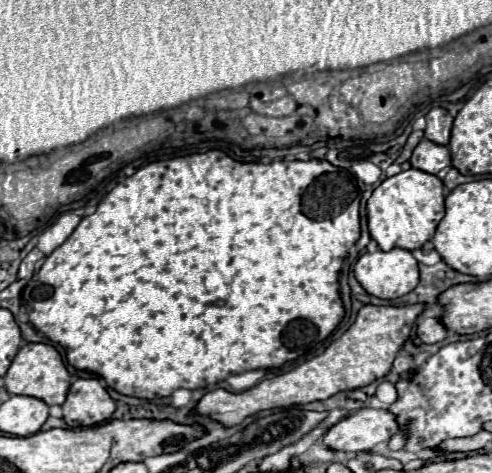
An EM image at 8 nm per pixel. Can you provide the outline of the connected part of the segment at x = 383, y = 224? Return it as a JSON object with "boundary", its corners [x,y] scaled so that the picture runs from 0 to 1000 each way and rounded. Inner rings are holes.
{"boundary":[[[833,353],[801,374],[785,374],[756,404],[744,442],[752,497],[776,531],[793,531],[801,522],[841,531],[878,505],[886,476],[902,459],[902,391],[886,370]]]}

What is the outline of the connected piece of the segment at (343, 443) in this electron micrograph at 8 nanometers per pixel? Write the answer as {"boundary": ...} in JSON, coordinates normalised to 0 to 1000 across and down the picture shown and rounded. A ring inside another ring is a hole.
{"boundary":[[[728,865],[675,899],[659,915],[659,941],[675,953],[752,953],[764,937],[785,937],[809,915],[809,894],[785,865]]]}

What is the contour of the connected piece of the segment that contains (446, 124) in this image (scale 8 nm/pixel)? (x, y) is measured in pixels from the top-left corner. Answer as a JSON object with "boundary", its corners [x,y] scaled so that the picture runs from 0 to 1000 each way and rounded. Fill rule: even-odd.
{"boundary":[[[882,226],[882,230],[870,235],[866,256],[870,256],[870,264],[866,264],[866,273],[862,273],[862,290],[866,290],[870,298],[890,302],[890,307],[911,307],[923,247],[919,247],[907,230]]]}

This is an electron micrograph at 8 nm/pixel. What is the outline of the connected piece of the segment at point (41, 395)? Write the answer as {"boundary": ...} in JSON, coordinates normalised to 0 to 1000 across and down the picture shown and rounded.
{"boundary":[[[49,725],[33,755],[24,759],[20,780],[8,793],[8,810],[16,831],[24,835],[61,835],[93,848],[98,856],[126,856],[142,818],[142,789],[130,776],[122,746],[98,725]]]}

